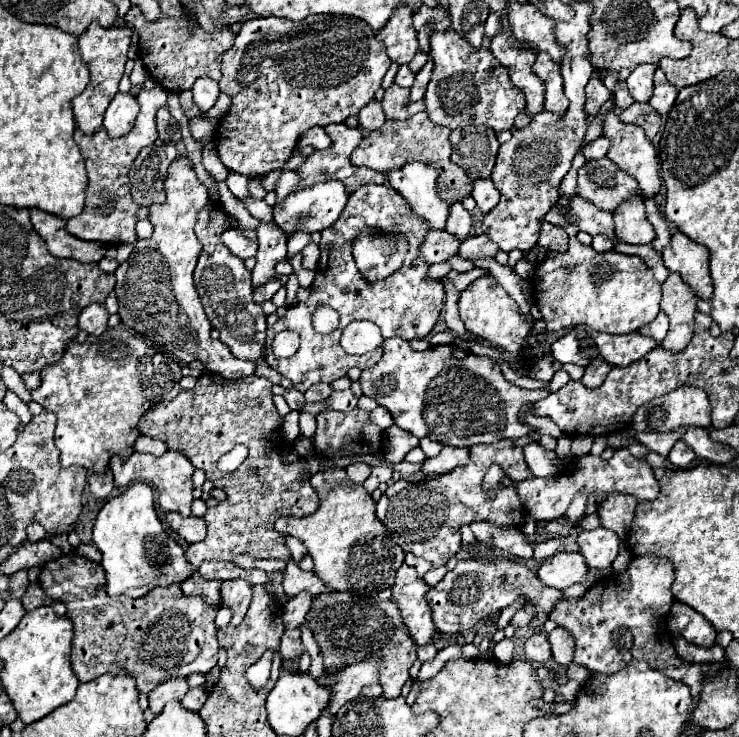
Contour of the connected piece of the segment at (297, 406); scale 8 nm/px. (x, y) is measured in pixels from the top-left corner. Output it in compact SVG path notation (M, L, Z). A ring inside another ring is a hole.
M274 388L274 394L282 394L286 400L288 400L288 404L294 408L294 410L302 410L304 408L304 404L306 404L306 400L304 400L304 394L300 394L298 390L290 390L290 392L286 392L284 388ZM302 402L302 404L300 404Z

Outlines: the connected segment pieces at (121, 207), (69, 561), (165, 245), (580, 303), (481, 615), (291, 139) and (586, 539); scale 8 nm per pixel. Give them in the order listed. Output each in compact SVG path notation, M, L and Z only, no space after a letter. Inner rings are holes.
M160 86L154 90L140 90L140 116L136 118L134 128L122 136L122 138L110 138L104 128L96 130L94 134L84 134L82 130L76 128L74 140L80 146L82 158L86 162L88 170L88 190L86 190L86 206L84 212L78 214L76 218L70 218L66 222L68 232L74 234L80 240L94 240L94 242L104 242L104 244L134 244L136 242L136 222L138 222L138 204L130 196L130 186L128 186L128 172L132 166L132 160L140 154L140 148L146 148L156 142L158 130L156 130L156 112L160 106L166 104L168 92Z
M70 552L46 562L40 570L40 586L52 600L64 602L74 624L72 670L80 682L90 682L102 674L124 670L136 680L138 692L152 692L156 684L194 672L210 672L218 660L218 640L214 618L218 608L208 608L202 596L184 596L180 588L154 588L146 596L132 600L112 598L104 590L104 570L100 564Z
M176 158L166 178L166 202L148 208L148 220L154 228L148 240L140 240L126 262L116 270L116 298L122 322L144 336L154 336L156 344L170 348L170 358L190 364L200 360L210 372L228 380L240 380L254 374L256 364L238 360L230 348L212 340L210 320L192 282L192 272L200 254L200 240L194 234L196 214L208 204L208 188L196 178L188 158Z
M564 218L558 226L566 226L570 236L570 250L564 254L550 252L548 260L536 266L534 298L546 320L546 330L554 332L572 324L588 324L606 334L630 334L640 326L650 324L660 312L660 284L652 270L640 256L626 256L618 252L598 254L594 248L578 242L578 228Z
M460 560L452 572L444 576L442 582L438 582L430 592L426 594L428 606L432 610L434 624L440 634L452 636L466 630L472 630L480 620L486 620L490 614L496 614L504 610L508 604L514 602L520 594L528 596L528 600L536 606L538 614L530 622L532 628L542 626L548 620L548 612L556 606L556 600L560 600L560 590L548 588L546 584L540 584L538 576L516 560Z
M316 14L300 22L286 18L254 18L244 22L234 46L222 56L220 90L232 100L230 110L218 122L216 152L222 164L230 172L248 178L282 168L306 130L356 116L374 98L390 64L392 60L388 60L384 44L380 44L364 20L352 16Z
M576 526L576 530L578 530L576 540L580 544L580 552L584 554L588 566L594 570L600 570L602 574L610 570L622 544L618 534L602 526L596 530L582 530L580 526Z

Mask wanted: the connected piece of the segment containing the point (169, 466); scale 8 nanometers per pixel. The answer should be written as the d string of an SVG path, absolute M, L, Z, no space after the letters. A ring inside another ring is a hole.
M134 452L130 458L126 458L124 462L114 456L110 460L110 470L114 474L114 484L120 488L130 486L132 482L144 482L150 484L152 488L158 490L160 494L160 506L164 512L180 512L182 516L190 516L190 506L192 506L192 474L194 474L194 466L192 462L182 454L182 452L166 452L160 458L152 456L152 454L138 454Z

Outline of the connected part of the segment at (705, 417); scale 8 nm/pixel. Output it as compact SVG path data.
M682 386L676 388L670 394L664 394L660 398L650 400L648 404L640 406L638 412L632 418L632 428L636 432L668 432L680 426L702 426L702 428L710 428L710 402L708 402L708 394L696 386Z

